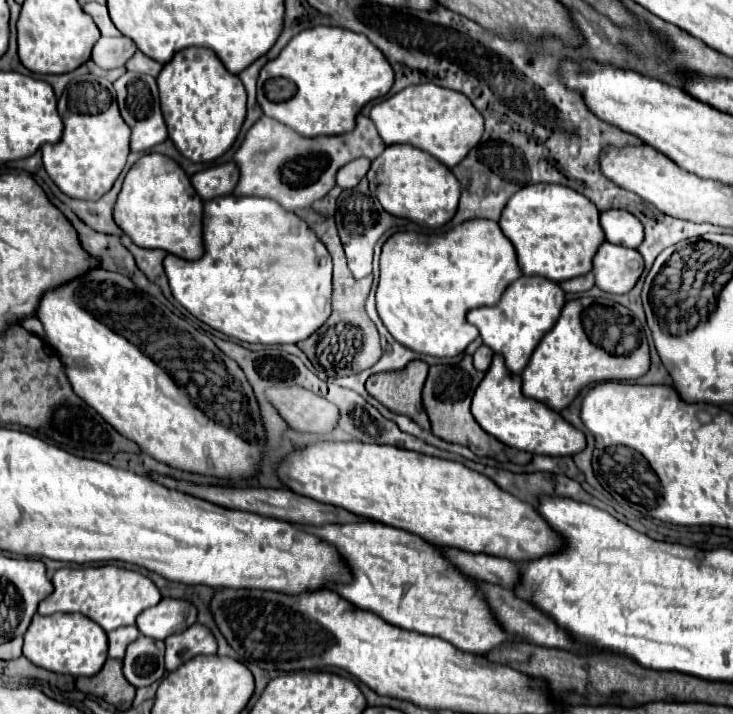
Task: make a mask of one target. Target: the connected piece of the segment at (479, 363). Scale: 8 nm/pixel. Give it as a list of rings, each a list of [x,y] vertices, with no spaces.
[[[481,345],[473,355],[473,365],[479,371],[487,371],[491,365],[491,359],[493,359],[493,351],[487,345]]]

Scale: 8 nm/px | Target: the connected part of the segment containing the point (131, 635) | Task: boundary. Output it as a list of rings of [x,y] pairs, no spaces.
[[[119,627],[109,633],[109,657],[111,659],[123,659],[127,645],[139,637],[139,629],[133,627]]]

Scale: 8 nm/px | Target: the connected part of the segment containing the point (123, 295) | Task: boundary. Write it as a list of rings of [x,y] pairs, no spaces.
[[[93,267],[45,291],[35,315],[43,323],[47,341],[57,349],[75,393],[123,437],[135,441],[143,453],[175,469],[201,475],[239,479],[255,473],[265,435],[243,371],[207,335],[141,291],[127,275]]]

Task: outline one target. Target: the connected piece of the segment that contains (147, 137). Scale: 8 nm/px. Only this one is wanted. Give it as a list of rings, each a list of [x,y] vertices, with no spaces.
[[[125,73],[113,83],[117,91],[117,103],[123,121],[131,129],[131,151],[145,151],[151,149],[167,139],[167,127],[159,109],[159,93],[157,83],[151,75],[139,75],[139,73]]]

